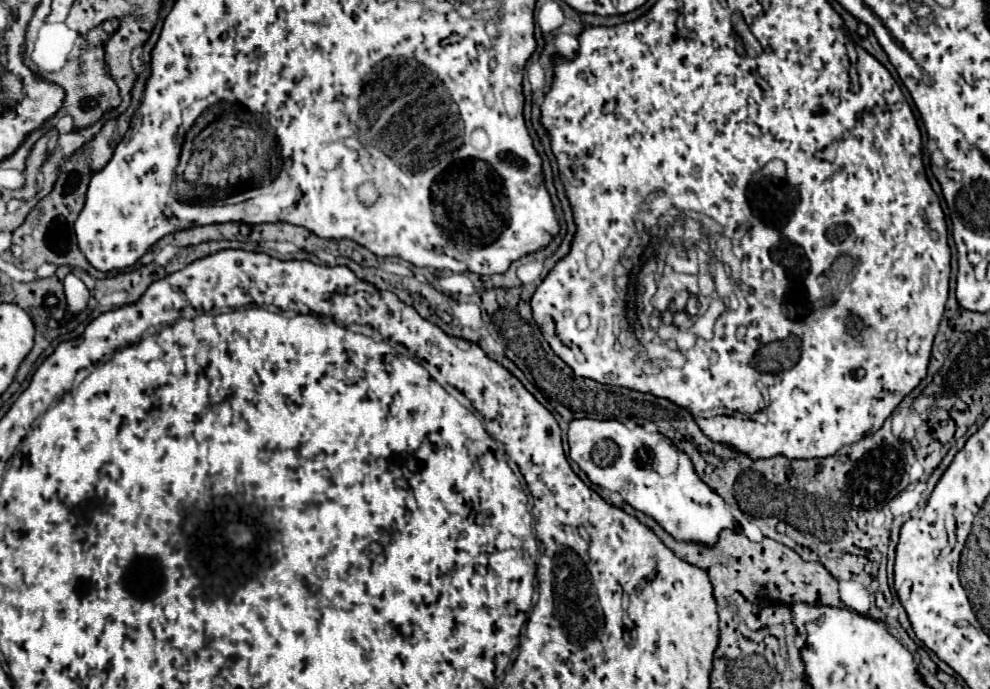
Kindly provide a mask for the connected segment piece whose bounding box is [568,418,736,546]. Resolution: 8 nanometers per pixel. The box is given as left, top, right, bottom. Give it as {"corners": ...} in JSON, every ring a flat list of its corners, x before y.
{"corners":[[580,418,576,422,570,422,568,444,570,444,570,458,588,474,588,478,594,484,610,492,618,492,632,508,644,512,646,516,652,516,676,540,694,540,712,546,720,530,736,526,736,520,732,518,726,502,708,484,702,482,688,454,678,450,674,442,670,438,664,438,662,434,646,432,642,426,628,428,618,420]]}

